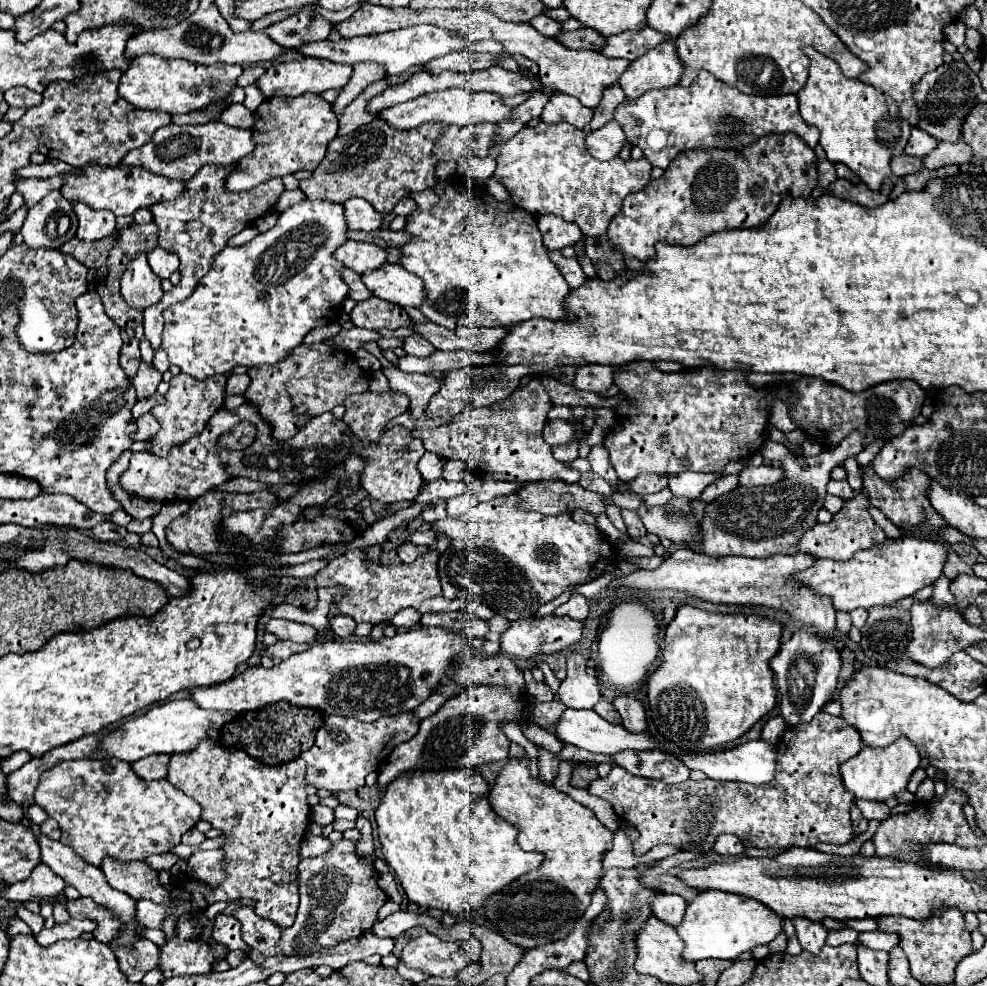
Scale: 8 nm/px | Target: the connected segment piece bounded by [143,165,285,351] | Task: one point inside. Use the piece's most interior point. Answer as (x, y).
(198, 225)

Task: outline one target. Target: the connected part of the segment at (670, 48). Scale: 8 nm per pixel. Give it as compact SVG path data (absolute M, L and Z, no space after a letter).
M673 41L659 43L651 53L635 59L621 75L619 85L627 97L639 97L649 89L673 87L683 75L683 63L679 61Z

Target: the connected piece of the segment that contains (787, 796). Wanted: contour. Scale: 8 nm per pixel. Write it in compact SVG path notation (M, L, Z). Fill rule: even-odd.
M825 711L809 721L807 725L787 727L783 739L777 745L779 749L779 773L767 785L747 785L747 783L721 783L721 781L685 781L677 785L667 785L663 781L645 779L627 773L621 767L613 767L607 777L597 777L589 785L589 793L601 797L613 805L613 811L619 819L635 825L641 833L639 841L633 843L635 855L647 853L657 843L673 843L687 851L711 851L717 835L733 833L745 847L759 849L787 849L787 847L813 847L819 843L843 845L853 839L853 827L849 819L849 807L853 795L847 793L839 779L839 765L855 757L861 751L861 737L855 727L847 725L843 717L829 715Z

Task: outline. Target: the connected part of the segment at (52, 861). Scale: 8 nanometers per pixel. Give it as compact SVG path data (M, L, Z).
M45 835L39 837L39 847L41 847L41 861L47 863L59 877L63 877L63 881L67 885L73 885L83 897L91 897L95 903L103 905L105 909L111 909L115 913L115 917L123 917L123 921L127 921L127 933L123 933L123 937L119 937L119 945L131 945L131 941L135 939L135 933L143 933L145 931L145 927L137 923L135 901L131 897L127 897L125 893L113 889L107 883L107 877L103 877L103 871L99 867L93 867L93 865L87 865L85 861L79 861L79 857L75 857L71 847L65 847L59 841L51 841Z

